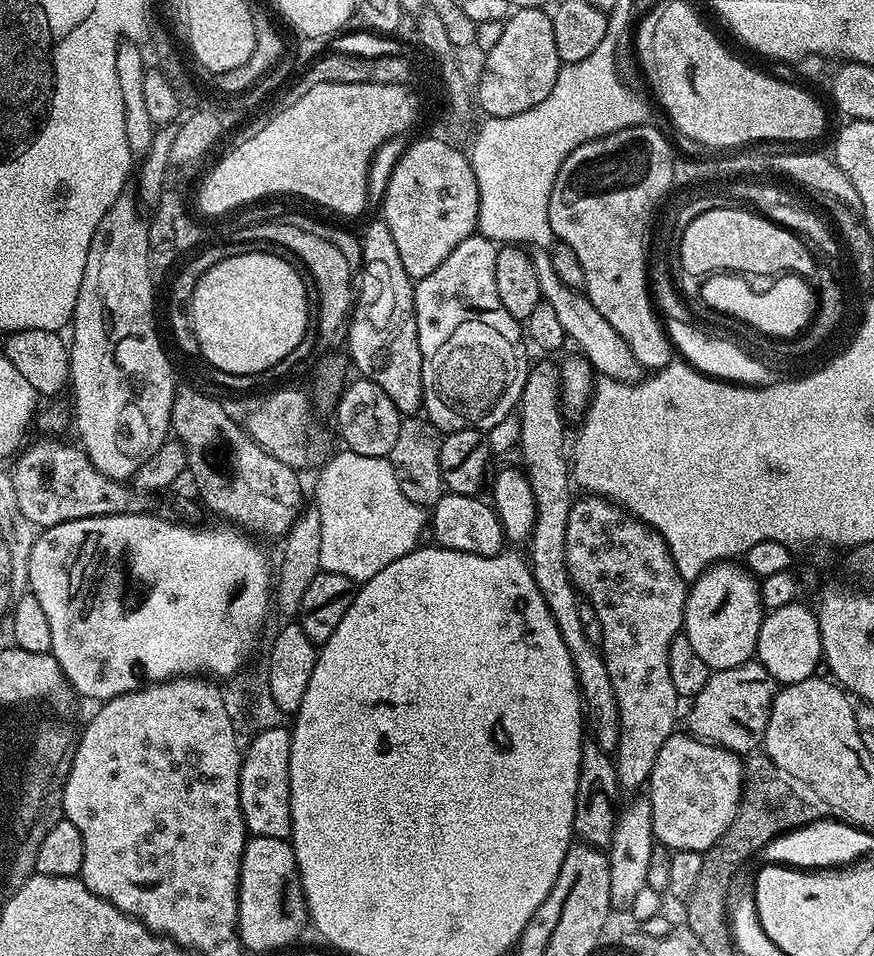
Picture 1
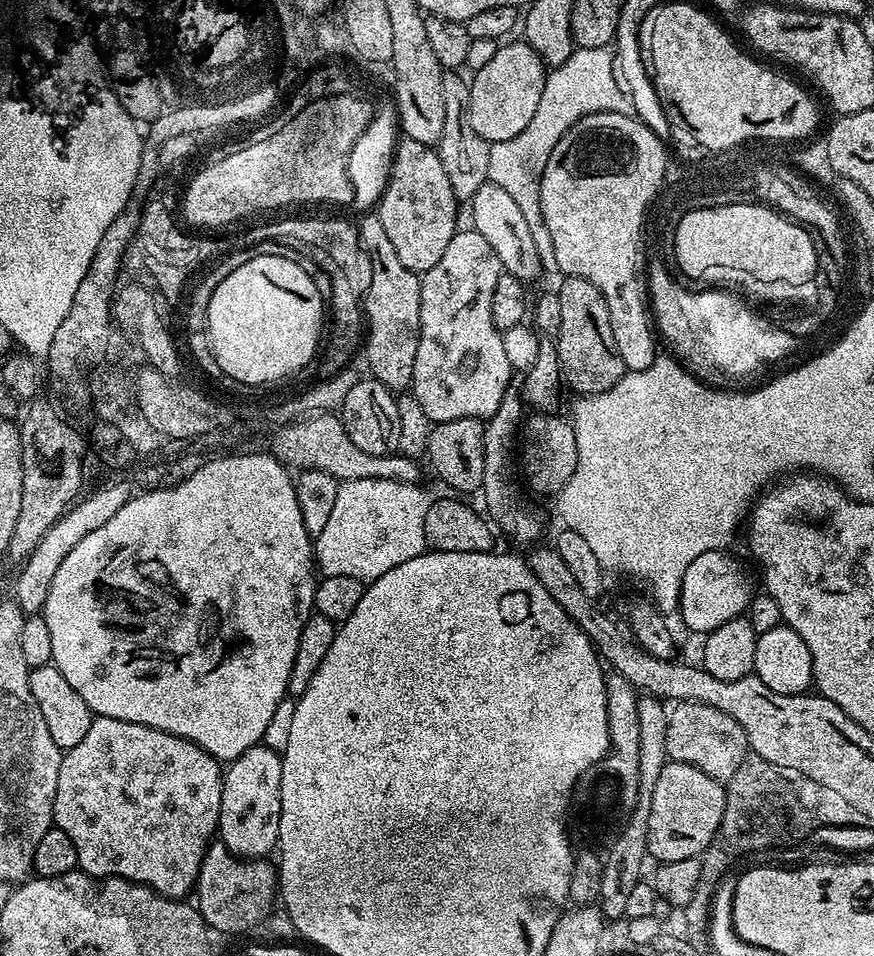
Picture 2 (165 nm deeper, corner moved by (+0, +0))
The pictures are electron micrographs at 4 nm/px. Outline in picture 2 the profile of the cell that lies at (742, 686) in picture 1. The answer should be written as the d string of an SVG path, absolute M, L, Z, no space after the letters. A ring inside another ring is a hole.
M689 700L677 703L676 708L667 713L666 754L669 760L693 764L698 770L710 774L710 778L726 782L742 766L742 762L750 754L746 734L730 714L722 714L722 710L714 710L714 706L706 706Z

